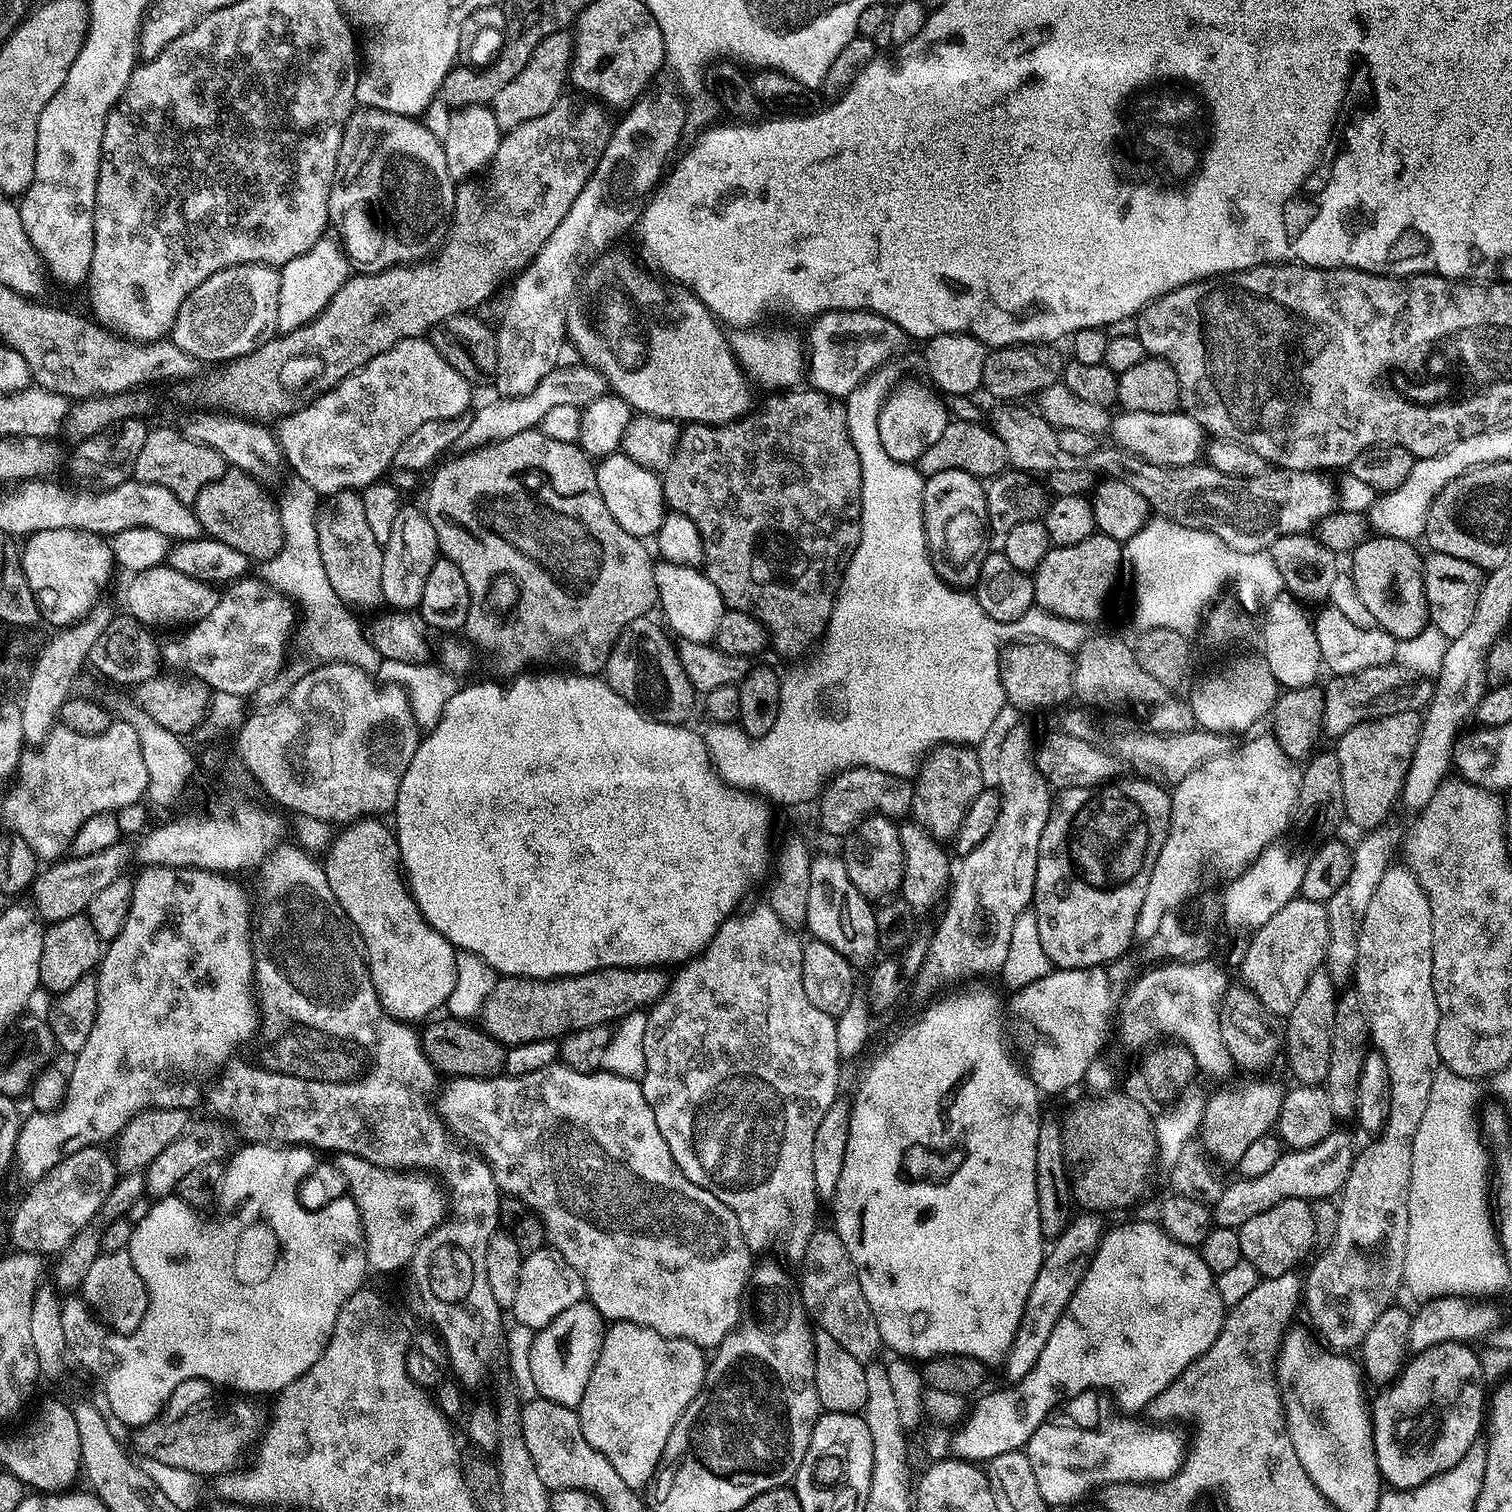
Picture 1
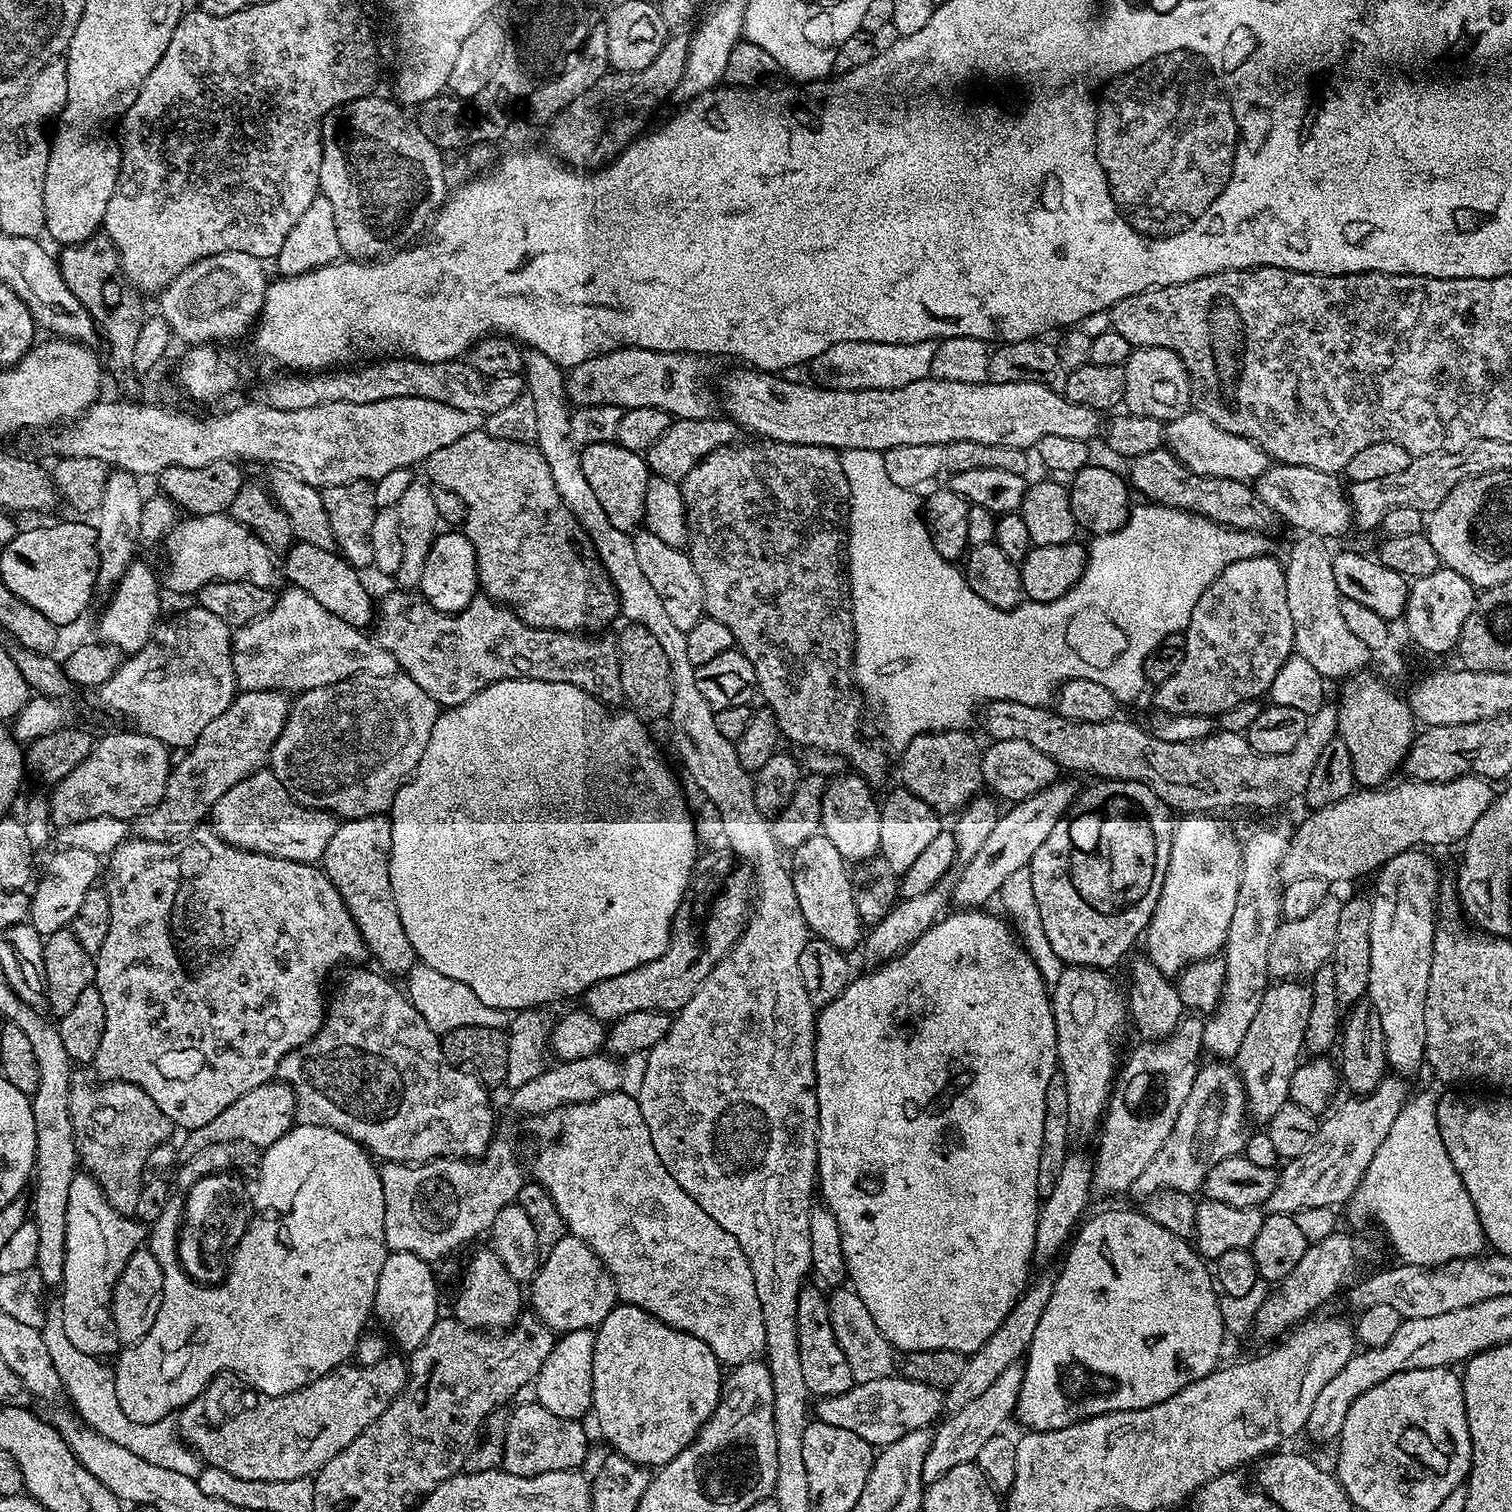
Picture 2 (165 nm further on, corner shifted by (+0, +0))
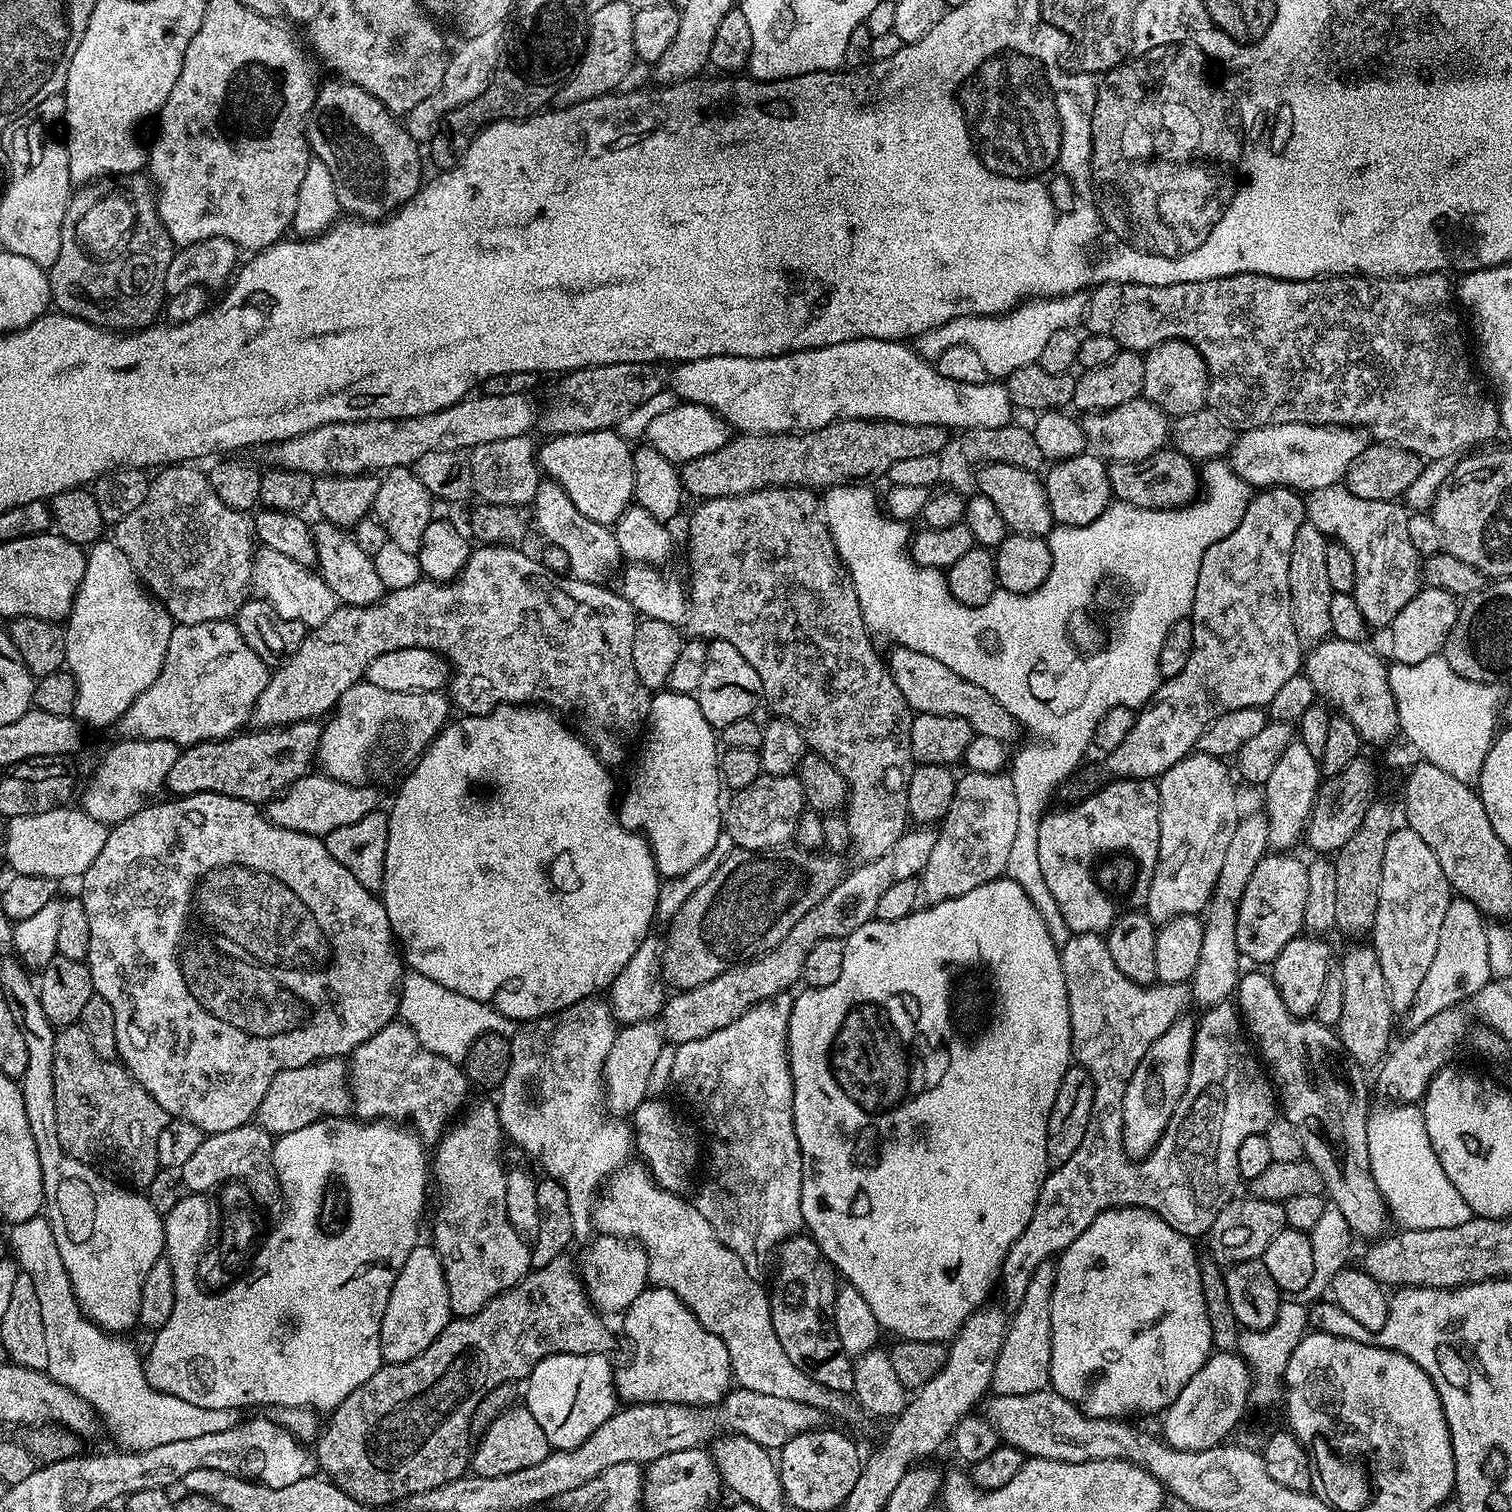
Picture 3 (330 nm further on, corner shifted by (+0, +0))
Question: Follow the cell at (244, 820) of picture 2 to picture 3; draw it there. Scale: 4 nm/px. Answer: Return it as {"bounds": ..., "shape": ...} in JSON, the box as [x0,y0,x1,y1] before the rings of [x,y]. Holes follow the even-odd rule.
{"bounds":[266,774,381,838],"shape":[[[309,774],[267,801],[266,815],[270,823],[280,828],[323,838],[338,826],[350,826],[350,822],[377,811],[381,807],[378,789],[370,784],[347,784],[323,774]]]}

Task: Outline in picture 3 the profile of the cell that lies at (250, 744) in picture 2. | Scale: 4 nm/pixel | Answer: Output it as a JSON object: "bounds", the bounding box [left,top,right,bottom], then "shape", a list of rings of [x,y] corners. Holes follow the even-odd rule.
{"bounds":[252,546,650,766],"shape":[[[476,546],[469,551],[466,566],[457,574],[455,580],[441,582],[422,578],[418,582],[414,582],[414,586],[402,586],[402,590],[389,591],[380,601],[370,606],[354,606],[353,604],[338,606],[334,610],[334,614],[330,614],[330,618],[326,618],[326,622],[322,622],[322,626],[311,629],[305,635],[302,646],[298,646],[298,650],[293,654],[291,660],[286,664],[279,665],[269,675],[266,690],[262,690],[262,694],[252,711],[254,724],[256,720],[255,727],[260,730],[278,728],[285,724],[297,724],[303,720],[323,717],[335,709],[342,694],[346,694],[346,690],[350,690],[350,686],[361,683],[364,671],[368,669],[370,662],[374,662],[374,658],[378,658],[378,654],[390,654],[390,650],[429,648],[440,653],[448,661],[452,671],[450,700],[455,707],[457,704],[461,708],[459,711],[463,715],[485,716],[502,704],[524,706],[529,702],[535,702],[540,706],[551,706],[557,713],[565,714],[564,712],[568,712],[569,717],[567,716],[567,719],[574,725],[575,731],[579,733],[584,743],[595,751],[605,766],[622,763],[624,751],[635,742],[636,735],[638,735],[638,740],[648,723],[650,692],[638,678],[632,657],[638,613],[636,609],[630,606],[630,602],[626,602],[626,598],[620,595],[619,591],[607,592],[604,586],[600,584],[588,584],[585,580],[577,580],[571,575],[554,572],[547,563],[540,561],[539,564],[534,557],[527,556],[526,553],[520,551],[524,550],[516,546]]]}

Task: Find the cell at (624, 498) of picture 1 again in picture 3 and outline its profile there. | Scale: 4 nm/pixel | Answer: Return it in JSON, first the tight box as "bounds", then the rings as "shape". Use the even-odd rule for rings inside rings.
{"bounds":[538,429,634,525],"shape":[[[613,429],[597,432],[579,432],[565,436],[553,436],[545,439],[544,445],[538,448],[538,464],[547,479],[556,481],[566,490],[570,502],[599,524],[615,525],[616,519],[626,511],[634,500],[634,462],[629,441],[623,440]]]}

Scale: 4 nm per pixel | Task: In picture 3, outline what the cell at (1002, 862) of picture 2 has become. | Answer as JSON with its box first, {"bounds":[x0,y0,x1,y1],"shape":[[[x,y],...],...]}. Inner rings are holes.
{"bounds":[1103,488,1306,781],"shape":[[[1266,488],[1257,491],[1252,501],[1246,506],[1246,514],[1242,514],[1242,522],[1238,522],[1238,526],[1234,526],[1234,530],[1226,534],[1226,538],[1222,538],[1222,542],[1214,542],[1214,546],[1210,546],[1210,550],[1202,554],[1202,566],[1198,570],[1198,586],[1194,586],[1194,602],[1190,613],[1194,630],[1194,650],[1190,650],[1190,658],[1186,661],[1182,674],[1174,674],[1174,678],[1164,680],[1156,689],[1156,693],[1148,699],[1147,704],[1136,712],[1134,726],[1130,734],[1122,738],[1122,746],[1118,746],[1113,752],[1103,757],[1104,768],[1109,772],[1109,777],[1155,781],[1163,772],[1170,770],[1170,766],[1177,764],[1182,757],[1189,755],[1196,748],[1198,738],[1206,730],[1206,726],[1214,722],[1214,718],[1230,710],[1264,708],[1274,698],[1274,694],[1278,694],[1278,689],[1301,671],[1302,645],[1294,630],[1292,603],[1290,602],[1290,550],[1294,550],[1294,534],[1298,534],[1300,527],[1306,523],[1304,501],[1305,497],[1301,493],[1290,488]]]}

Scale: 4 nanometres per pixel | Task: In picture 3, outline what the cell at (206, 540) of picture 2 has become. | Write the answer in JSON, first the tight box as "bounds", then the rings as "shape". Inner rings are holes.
{"bounds":[251,547,338,630],"shape":[[[265,547],[255,553],[252,561],[251,587],[255,595],[274,606],[282,618],[302,622],[308,630],[322,626],[322,622],[326,622],[326,618],[330,618],[330,614],[334,614],[338,607],[336,595],[330,586],[326,586],[319,571],[309,565],[294,562],[294,558],[286,558],[286,554],[278,554],[278,550]]]}

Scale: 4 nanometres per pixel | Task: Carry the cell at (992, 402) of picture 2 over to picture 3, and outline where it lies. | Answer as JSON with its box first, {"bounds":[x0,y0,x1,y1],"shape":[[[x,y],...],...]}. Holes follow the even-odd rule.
{"bounds":[1082,398,1170,463],"shape":[[[1143,398],[1122,402],[1122,406],[1104,412],[1087,413],[1082,423],[1088,448],[1105,462],[1137,463],[1163,449],[1170,440],[1168,413]]]}

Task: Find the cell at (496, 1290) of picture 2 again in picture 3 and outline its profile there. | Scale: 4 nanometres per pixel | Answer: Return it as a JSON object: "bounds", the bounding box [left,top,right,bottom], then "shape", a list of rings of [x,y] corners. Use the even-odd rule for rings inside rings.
{"bounds":[430,1099,532,1318],"shape":[[[490,1099],[480,1100],[469,1103],[467,1107],[459,1113],[458,1118],[453,1119],[445,1128],[443,1136],[435,1141],[434,1148],[436,1148],[436,1157],[433,1155],[430,1160],[430,1172],[434,1177],[434,1184],[440,1187],[440,1205],[436,1208],[436,1225],[432,1228],[431,1243],[434,1245],[441,1259],[442,1270],[445,1272],[446,1287],[449,1290],[449,1310],[453,1317],[459,1318],[461,1316],[473,1316],[478,1310],[482,1310],[482,1306],[486,1306],[486,1302],[490,1302],[498,1294],[508,1292],[519,1282],[524,1276],[528,1275],[532,1268],[532,1250],[529,1241],[521,1236],[518,1230],[514,1230],[514,1226],[510,1226],[510,1218],[506,1214],[506,1163],[500,1155],[504,1152],[504,1143],[506,1137],[504,1135],[504,1128],[500,1124],[498,1118],[498,1110],[495,1103]]]}

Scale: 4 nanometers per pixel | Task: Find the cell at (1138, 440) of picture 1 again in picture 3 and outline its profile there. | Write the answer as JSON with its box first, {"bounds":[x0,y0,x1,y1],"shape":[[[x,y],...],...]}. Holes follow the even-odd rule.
{"bounds":[1230,424,1370,494],"shape":[[[1271,424],[1241,433],[1235,437],[1230,453],[1234,471],[1253,489],[1290,488],[1301,494],[1341,483],[1348,475],[1350,462],[1370,443],[1359,428],[1327,424]]]}

